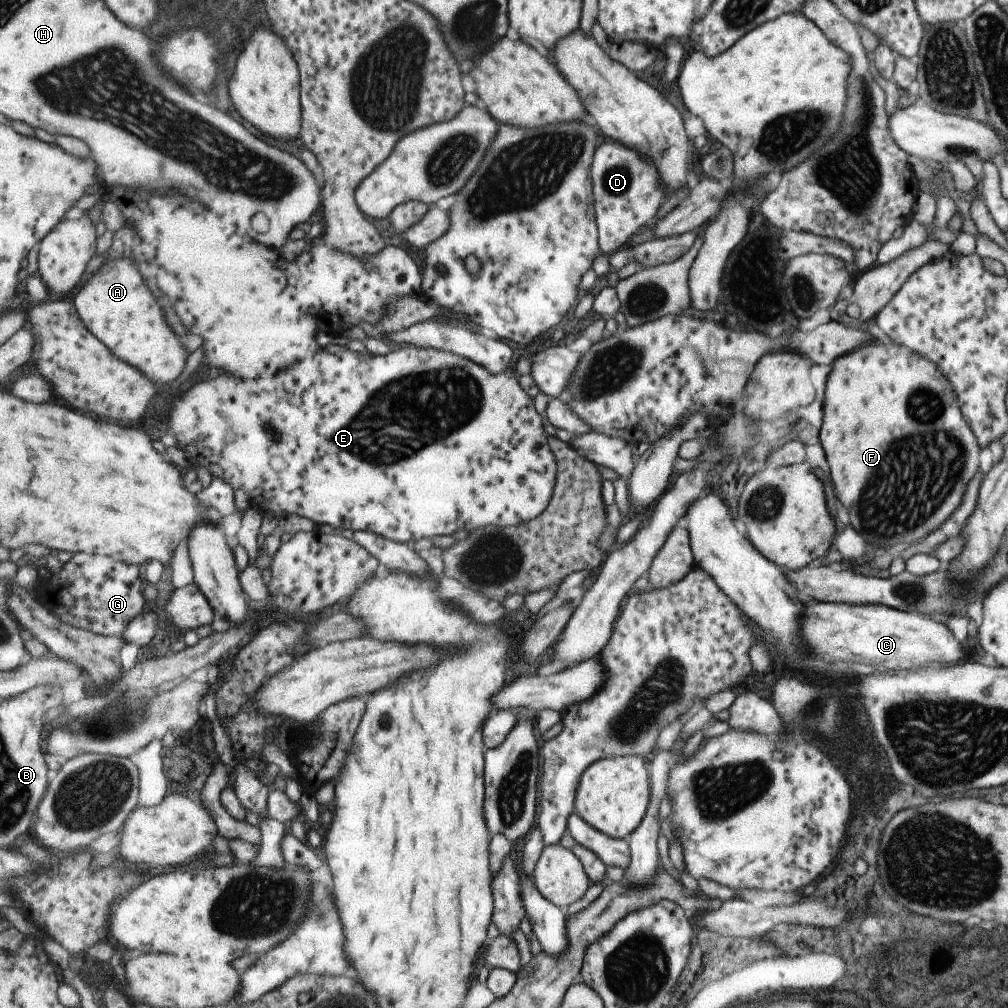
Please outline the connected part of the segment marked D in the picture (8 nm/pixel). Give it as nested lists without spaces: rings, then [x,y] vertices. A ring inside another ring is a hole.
[[[613,140],[599,146],[592,176],[601,250],[609,256],[629,247],[630,239],[637,234],[639,228],[655,220],[661,206],[669,200],[668,188],[664,187],[664,182],[660,179],[660,170],[647,155]]]

